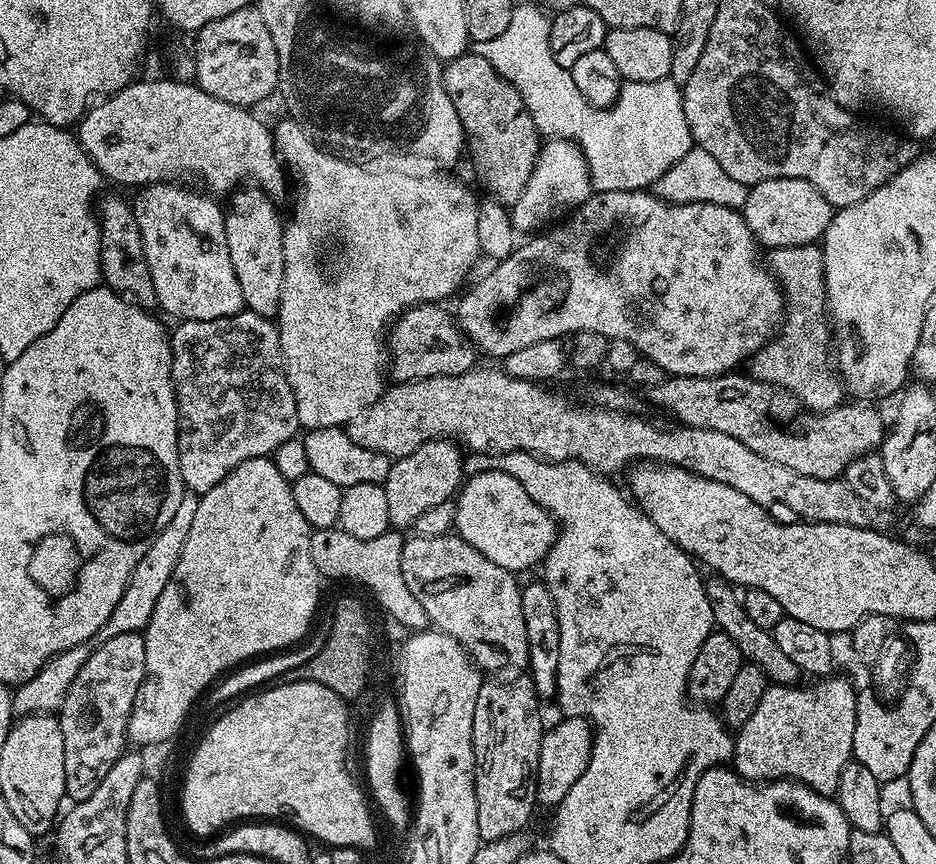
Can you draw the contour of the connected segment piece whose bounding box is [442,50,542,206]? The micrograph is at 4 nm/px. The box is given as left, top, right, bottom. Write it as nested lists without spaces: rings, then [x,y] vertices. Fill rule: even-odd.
[[[469,50],[464,55],[447,61],[442,68],[442,83],[450,102],[454,102],[454,110],[462,122],[465,137],[470,138],[472,160],[476,163],[477,174],[488,187],[487,195],[505,206],[518,202],[518,198],[522,198],[522,190],[526,190],[526,182],[530,182],[532,172],[536,169],[542,147],[540,132],[524,109],[518,90],[514,90],[514,86],[506,82],[506,78],[502,78],[498,70],[494,70],[494,66],[490,66],[490,62],[486,62],[486,58],[482,58],[476,50]]]

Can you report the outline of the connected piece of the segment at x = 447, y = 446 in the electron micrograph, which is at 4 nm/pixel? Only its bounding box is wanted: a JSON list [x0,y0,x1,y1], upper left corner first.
[384,440,465,530]

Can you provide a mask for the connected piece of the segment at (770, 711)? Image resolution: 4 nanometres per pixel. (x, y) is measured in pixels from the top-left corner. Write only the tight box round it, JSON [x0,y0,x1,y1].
[731,674,857,796]

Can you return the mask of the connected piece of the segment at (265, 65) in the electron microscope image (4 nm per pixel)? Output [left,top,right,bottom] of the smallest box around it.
[195,6,280,108]

